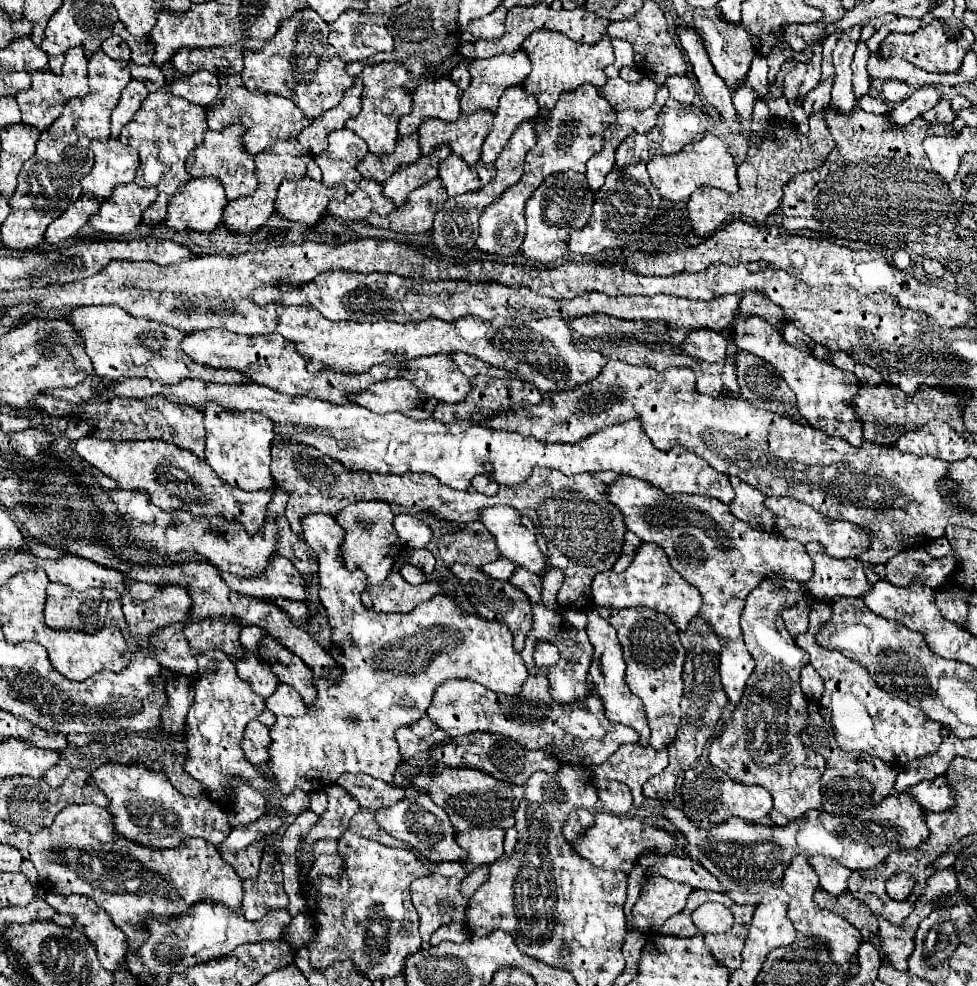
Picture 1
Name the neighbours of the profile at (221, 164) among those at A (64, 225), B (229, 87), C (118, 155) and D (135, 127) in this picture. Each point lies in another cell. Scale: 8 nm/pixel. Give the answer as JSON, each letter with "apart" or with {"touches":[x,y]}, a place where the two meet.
{"A":"apart","B":{"touches":[241,135]},"C":"apart","D":{"touches":[192,151]}}

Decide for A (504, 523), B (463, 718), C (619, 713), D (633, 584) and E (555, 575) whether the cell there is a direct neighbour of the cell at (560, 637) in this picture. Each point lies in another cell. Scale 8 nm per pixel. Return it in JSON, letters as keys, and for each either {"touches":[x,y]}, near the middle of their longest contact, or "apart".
{"A":{"touches":[528,571]},"B":{"touches":[564,703]},"C":{"touches":[590,660]},"D":"apart","E":{"touches":[541,599]}}

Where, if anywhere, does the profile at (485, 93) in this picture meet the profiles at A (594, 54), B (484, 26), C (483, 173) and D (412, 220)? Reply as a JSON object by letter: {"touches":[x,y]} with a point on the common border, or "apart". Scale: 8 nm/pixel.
{"A":{"touches":[529,62]},"B":"apart","C":"apart","D":"apart"}

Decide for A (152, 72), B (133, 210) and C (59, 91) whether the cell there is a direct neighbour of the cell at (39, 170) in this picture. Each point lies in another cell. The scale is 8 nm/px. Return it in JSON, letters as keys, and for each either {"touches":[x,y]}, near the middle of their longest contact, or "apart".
{"A":{"touches":[130,72]},"B":"apart","C":{"touches":[73,97]}}

